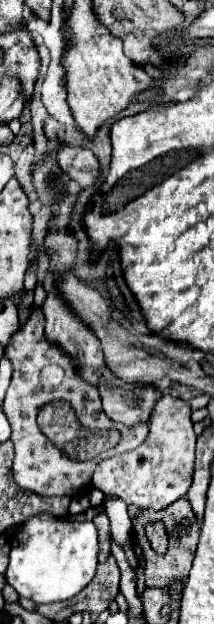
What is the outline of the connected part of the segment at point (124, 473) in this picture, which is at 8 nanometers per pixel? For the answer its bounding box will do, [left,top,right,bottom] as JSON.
[93,395,197,509]

